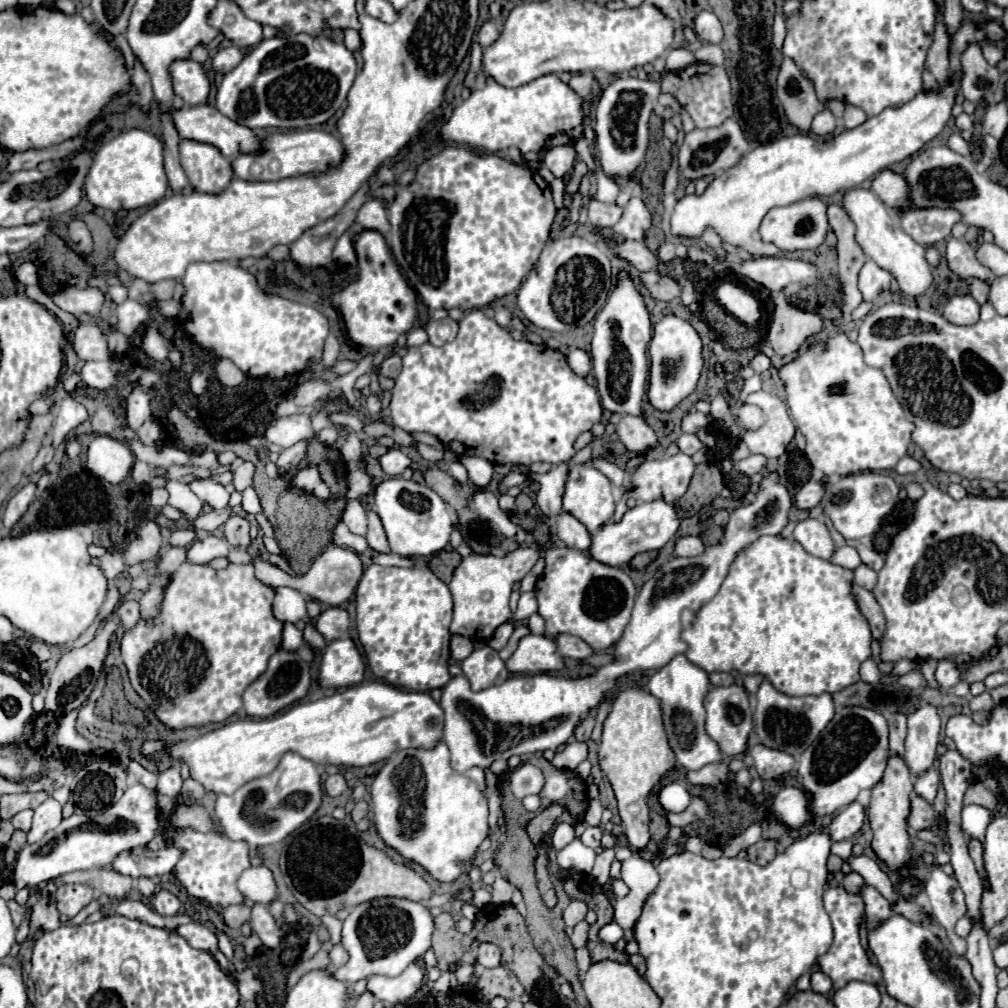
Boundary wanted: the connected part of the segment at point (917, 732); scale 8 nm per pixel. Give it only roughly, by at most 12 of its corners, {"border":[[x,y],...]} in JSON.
{"border":[[938,712],[908,716],[904,762],[914,776],[934,766]]}

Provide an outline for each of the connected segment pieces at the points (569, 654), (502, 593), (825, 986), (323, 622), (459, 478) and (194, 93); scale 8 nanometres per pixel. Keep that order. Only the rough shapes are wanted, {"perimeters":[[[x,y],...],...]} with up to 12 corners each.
{"perimeters":[[[578,636],[554,638],[558,652],[566,658],[586,660],[594,648]],[[466,556],[454,568],[452,634],[492,638],[512,612],[512,584],[538,560]],[[820,970],[812,972],[812,990],[828,994],[832,980]],[[328,608],[316,618],[326,642],[348,632],[350,618],[342,608]],[[458,460],[448,464],[456,482],[468,482],[468,470]],[[176,60],[174,94],[194,106],[206,102],[210,80],[202,64]]]}

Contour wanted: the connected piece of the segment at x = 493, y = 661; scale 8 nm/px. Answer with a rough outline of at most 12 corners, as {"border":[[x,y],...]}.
{"border":[[490,646],[474,650],[461,668],[474,690],[502,684],[505,663]]}

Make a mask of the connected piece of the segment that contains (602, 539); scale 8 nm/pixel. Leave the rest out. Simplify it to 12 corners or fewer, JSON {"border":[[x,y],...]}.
{"border":[[674,504],[630,508],[592,534],[594,560],[628,568],[678,530]]}

